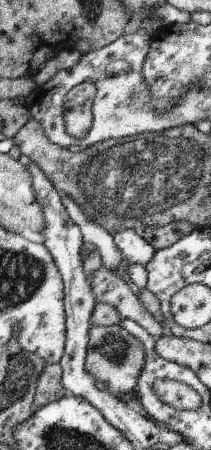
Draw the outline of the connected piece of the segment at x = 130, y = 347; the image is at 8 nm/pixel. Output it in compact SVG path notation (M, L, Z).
M120 325L115 326L93 326L88 332L88 347L86 350L86 369L103 385L108 388L107 391L122 399L122 395L126 392L134 393L136 384L138 383L139 377L141 376L142 370L146 359L144 353L144 346L139 339L131 335L129 331L122 329Z

